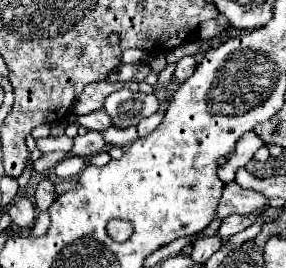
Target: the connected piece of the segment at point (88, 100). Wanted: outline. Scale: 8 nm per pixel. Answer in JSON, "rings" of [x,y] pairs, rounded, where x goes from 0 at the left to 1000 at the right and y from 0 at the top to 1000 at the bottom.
{"rings":[[[374,299],[297,321],[290,351],[269,366],[269,381],[255,396],[255,418],[262,425],[304,425],[304,418],[325,418],[332,403],[353,403],[367,358],[381,358],[409,328],[423,328],[423,321],[416,313],[395,313],[395,306],[374,306]]]}

